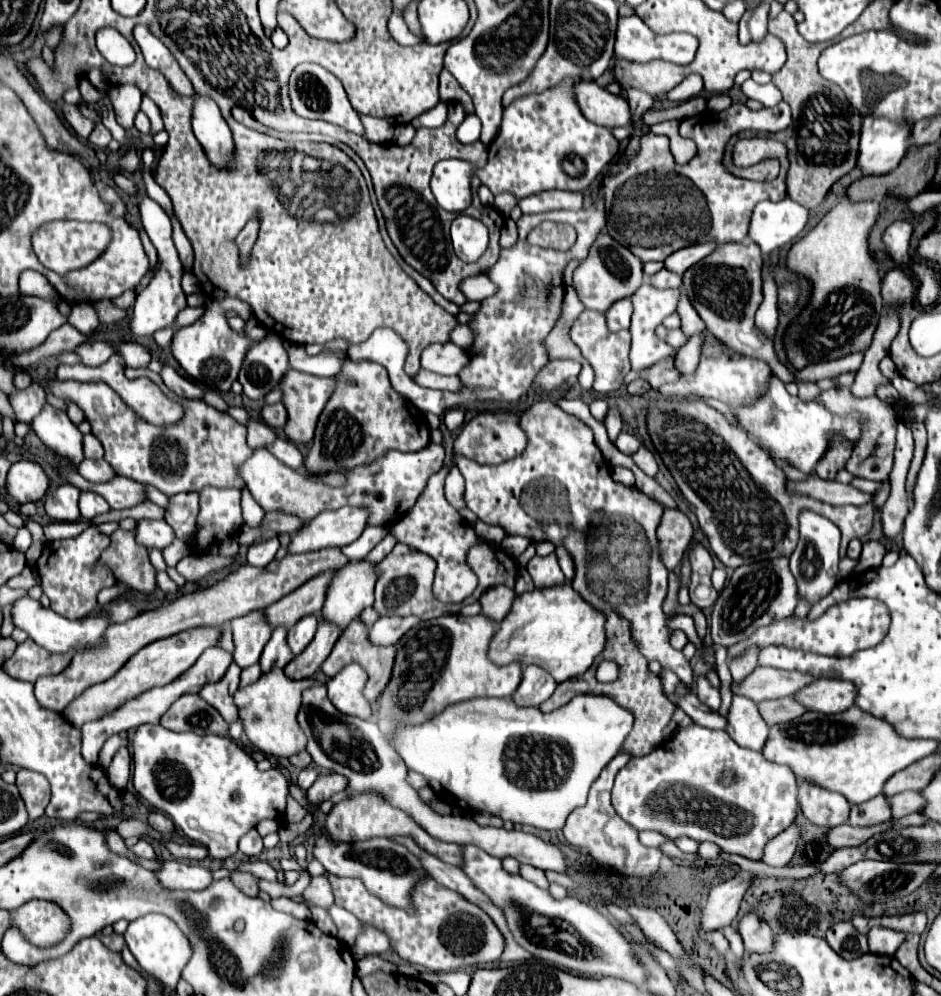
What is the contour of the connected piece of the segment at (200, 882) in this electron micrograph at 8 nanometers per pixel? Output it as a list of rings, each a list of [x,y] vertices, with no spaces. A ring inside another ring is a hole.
[[[172,859],[161,863],[160,870],[156,870],[156,880],[166,890],[204,890],[212,884],[210,868],[194,864],[189,866]]]

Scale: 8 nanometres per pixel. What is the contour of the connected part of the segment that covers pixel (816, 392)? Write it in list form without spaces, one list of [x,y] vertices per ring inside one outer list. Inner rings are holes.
[[[798,384],[798,388],[800,388],[800,392],[798,392],[798,396],[802,398],[802,400],[816,400],[818,396],[820,396],[820,388],[816,386],[816,384]]]

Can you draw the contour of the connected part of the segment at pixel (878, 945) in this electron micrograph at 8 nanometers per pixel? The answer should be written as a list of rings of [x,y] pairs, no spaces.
[[[872,928],[868,934],[868,944],[872,954],[886,954],[894,956],[896,948],[904,942],[904,934],[888,928]]]

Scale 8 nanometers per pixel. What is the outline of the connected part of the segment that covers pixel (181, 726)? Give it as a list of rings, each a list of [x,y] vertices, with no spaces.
[[[188,694],[176,700],[162,716],[160,724],[174,732],[194,732],[200,736],[218,734],[228,736],[228,724],[220,712],[208,706],[198,694]]]

